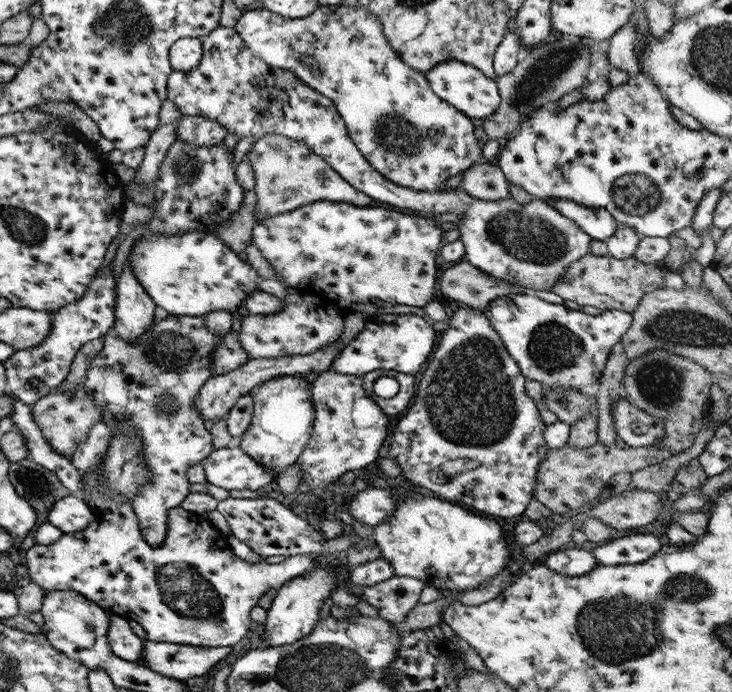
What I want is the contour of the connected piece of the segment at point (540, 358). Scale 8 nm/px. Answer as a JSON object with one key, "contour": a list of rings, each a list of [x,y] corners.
{"contour":[[[513,293],[494,298],[487,303],[482,313],[501,339],[507,355],[517,364],[520,376],[540,383],[545,389],[553,386],[557,390],[581,391],[588,384],[598,382],[613,346],[620,342],[621,335],[632,321],[632,313],[622,310],[604,310],[591,316],[581,310],[568,309],[562,304],[545,302],[532,293]]]}

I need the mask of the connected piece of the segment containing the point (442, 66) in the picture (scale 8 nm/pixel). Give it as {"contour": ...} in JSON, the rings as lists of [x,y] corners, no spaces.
{"contour":[[[445,61],[424,72],[429,88],[449,106],[462,112],[467,118],[487,118],[500,103],[498,88],[494,78],[485,76],[480,70],[459,61]]]}

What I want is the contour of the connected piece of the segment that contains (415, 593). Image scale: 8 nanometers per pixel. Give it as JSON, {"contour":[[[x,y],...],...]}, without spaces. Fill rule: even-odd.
{"contour":[[[395,576],[382,580],[373,586],[359,586],[363,591],[362,600],[368,602],[375,608],[381,618],[387,622],[401,622],[406,614],[418,604],[419,592],[425,584],[421,580],[410,576]]]}

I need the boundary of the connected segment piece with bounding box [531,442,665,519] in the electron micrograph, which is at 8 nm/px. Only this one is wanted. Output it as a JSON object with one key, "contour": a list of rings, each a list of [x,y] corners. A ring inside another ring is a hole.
{"contour":[[[597,442],[589,448],[573,448],[568,444],[561,448],[548,449],[548,453],[539,463],[532,499],[545,510],[553,514],[554,519],[567,515],[592,500],[596,501],[602,489],[608,487],[608,482],[617,472],[634,473],[642,468],[663,462],[665,453],[657,446],[618,448],[615,445],[605,446]]]}

